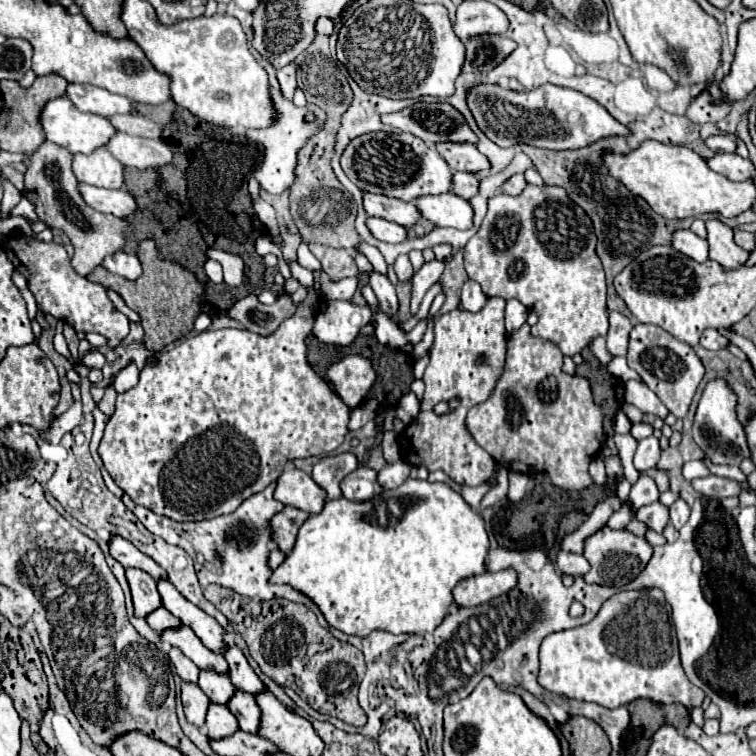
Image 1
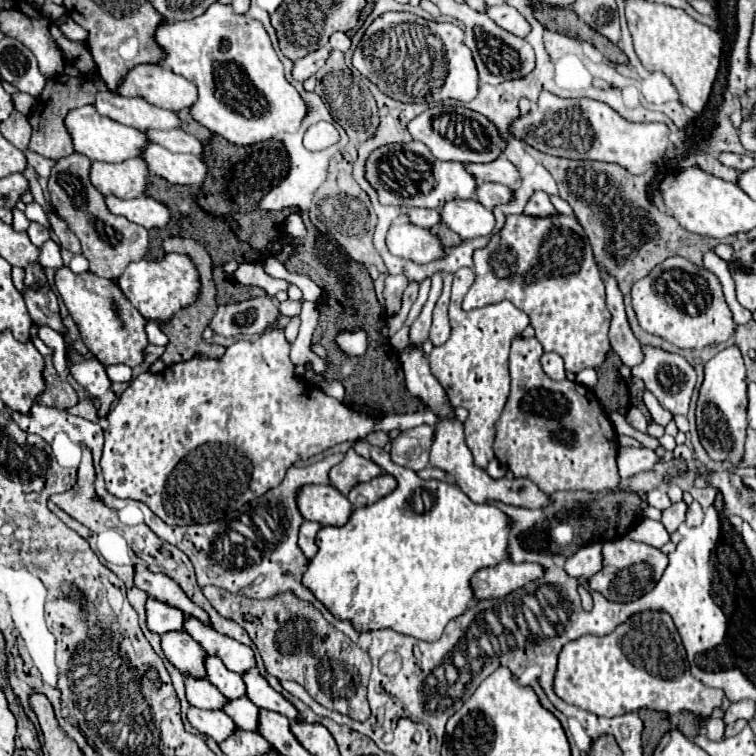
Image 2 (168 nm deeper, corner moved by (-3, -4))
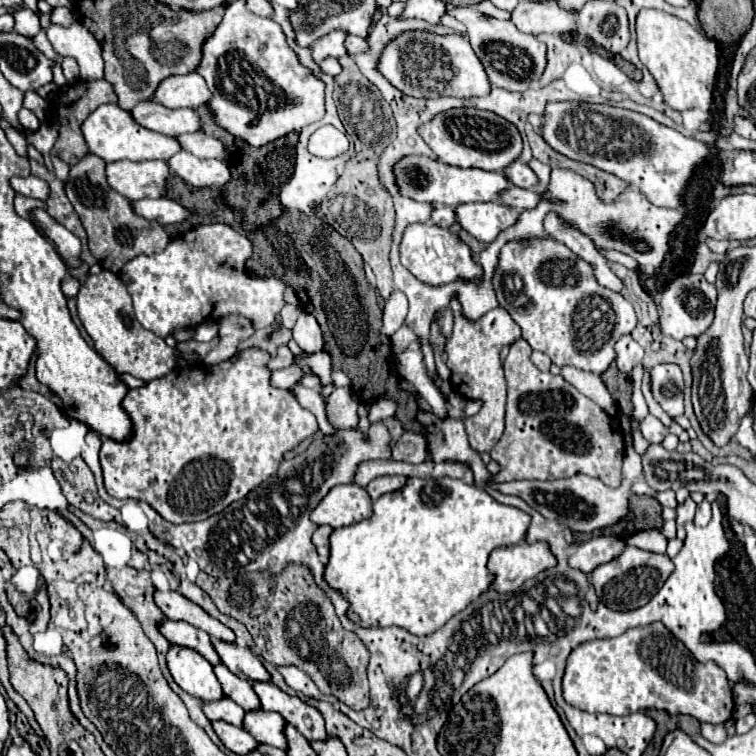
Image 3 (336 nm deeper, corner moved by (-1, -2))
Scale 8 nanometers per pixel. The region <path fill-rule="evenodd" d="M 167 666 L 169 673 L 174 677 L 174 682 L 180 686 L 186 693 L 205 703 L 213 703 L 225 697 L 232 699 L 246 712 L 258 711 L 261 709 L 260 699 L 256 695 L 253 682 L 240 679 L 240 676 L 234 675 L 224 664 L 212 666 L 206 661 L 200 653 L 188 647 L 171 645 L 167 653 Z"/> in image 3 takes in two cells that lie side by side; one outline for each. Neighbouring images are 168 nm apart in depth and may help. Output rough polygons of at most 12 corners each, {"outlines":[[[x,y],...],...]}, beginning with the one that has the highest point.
{"outlines":[[[171,645],[174,682],[203,704],[224,699],[213,666],[188,647]],[[224,664],[213,670],[225,697],[246,712],[261,709],[253,682]]]}

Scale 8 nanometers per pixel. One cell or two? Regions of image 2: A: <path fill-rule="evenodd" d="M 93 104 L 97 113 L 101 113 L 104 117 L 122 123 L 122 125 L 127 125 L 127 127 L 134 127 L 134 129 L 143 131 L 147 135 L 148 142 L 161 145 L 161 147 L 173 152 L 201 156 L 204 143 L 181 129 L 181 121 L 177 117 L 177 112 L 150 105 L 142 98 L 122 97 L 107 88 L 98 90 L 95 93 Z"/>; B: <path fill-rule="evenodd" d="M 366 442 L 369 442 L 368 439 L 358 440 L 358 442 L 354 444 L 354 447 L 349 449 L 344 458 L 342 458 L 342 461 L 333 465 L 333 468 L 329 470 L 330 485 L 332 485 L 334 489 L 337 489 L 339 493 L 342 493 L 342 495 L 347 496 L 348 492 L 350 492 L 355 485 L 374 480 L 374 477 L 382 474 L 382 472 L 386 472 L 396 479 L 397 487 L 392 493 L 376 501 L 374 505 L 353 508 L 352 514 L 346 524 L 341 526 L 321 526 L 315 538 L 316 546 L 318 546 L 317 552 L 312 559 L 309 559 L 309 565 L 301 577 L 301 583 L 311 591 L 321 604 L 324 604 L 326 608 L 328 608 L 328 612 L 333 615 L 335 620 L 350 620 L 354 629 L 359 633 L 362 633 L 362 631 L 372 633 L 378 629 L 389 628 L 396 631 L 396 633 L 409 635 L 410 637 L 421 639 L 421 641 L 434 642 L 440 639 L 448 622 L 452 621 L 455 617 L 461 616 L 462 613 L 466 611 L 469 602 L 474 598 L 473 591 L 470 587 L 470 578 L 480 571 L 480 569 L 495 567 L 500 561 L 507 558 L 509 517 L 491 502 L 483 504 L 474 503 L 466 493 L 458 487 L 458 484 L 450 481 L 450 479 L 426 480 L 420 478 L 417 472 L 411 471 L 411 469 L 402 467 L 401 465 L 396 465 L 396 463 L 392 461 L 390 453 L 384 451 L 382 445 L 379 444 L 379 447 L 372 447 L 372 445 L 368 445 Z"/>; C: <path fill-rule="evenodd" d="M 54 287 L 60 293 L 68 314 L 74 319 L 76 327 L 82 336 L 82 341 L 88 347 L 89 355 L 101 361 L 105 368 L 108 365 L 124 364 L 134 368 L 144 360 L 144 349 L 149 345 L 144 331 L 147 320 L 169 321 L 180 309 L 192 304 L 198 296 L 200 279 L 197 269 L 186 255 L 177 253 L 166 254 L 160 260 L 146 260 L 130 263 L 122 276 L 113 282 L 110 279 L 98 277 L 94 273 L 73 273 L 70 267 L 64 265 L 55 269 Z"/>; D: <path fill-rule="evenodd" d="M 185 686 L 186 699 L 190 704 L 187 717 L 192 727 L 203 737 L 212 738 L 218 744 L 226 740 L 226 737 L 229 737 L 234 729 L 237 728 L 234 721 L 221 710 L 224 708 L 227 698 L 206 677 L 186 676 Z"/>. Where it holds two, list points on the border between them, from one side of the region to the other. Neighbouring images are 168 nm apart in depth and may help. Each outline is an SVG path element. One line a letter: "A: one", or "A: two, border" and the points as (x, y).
A: two, border (180, 128), (145, 128), (142, 130)
B: two, border (352, 448), (359, 454), (372, 459), (383, 471)
C: two, border (115, 281), (129, 302), (147, 319)
D: two, border (190, 706), (205, 708), (220, 709)

